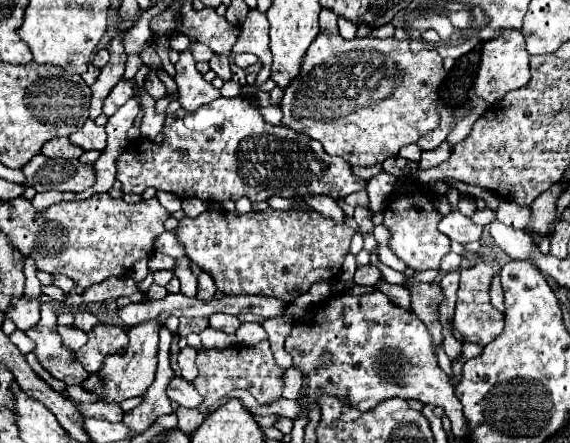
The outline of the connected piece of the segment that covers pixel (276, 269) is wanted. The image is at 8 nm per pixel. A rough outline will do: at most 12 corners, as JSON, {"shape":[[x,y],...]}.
{"shape":[[205,211],[177,227],[225,295],[291,303],[353,229],[317,211]]}

